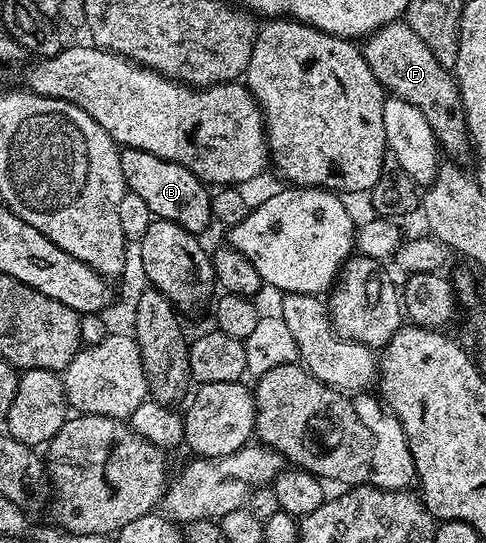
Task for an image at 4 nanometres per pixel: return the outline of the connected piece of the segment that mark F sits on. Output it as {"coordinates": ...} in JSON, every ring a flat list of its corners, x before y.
{"coordinates":[[406,21,392,22,376,30,363,42,362,52,380,85,393,96,406,99,426,116,437,144,448,154,462,155,470,149,468,122,460,88,453,72,435,59,430,47]]}

